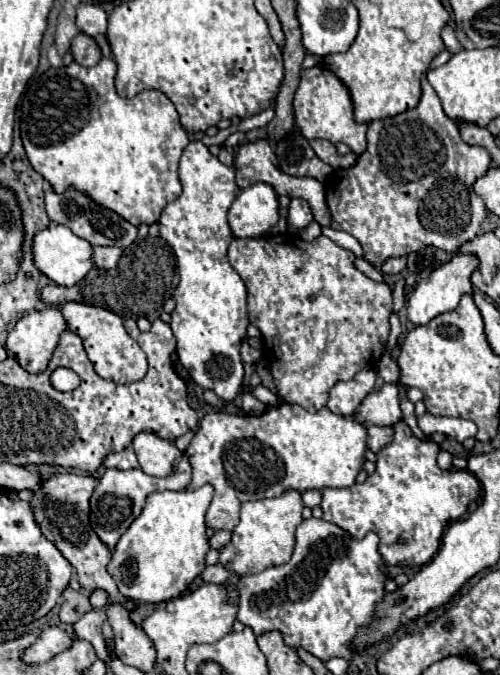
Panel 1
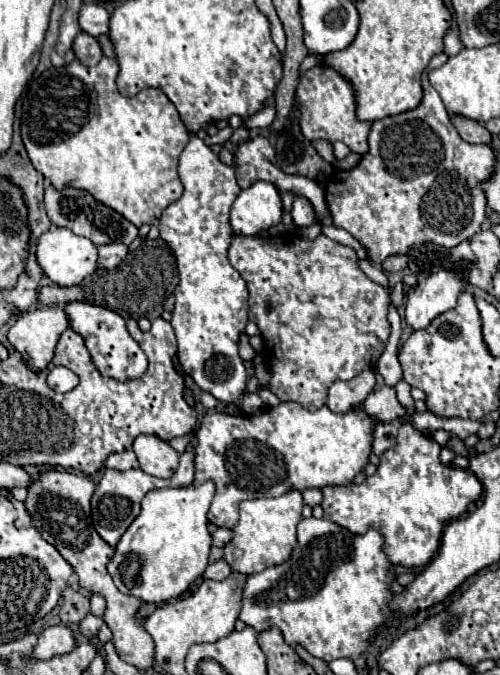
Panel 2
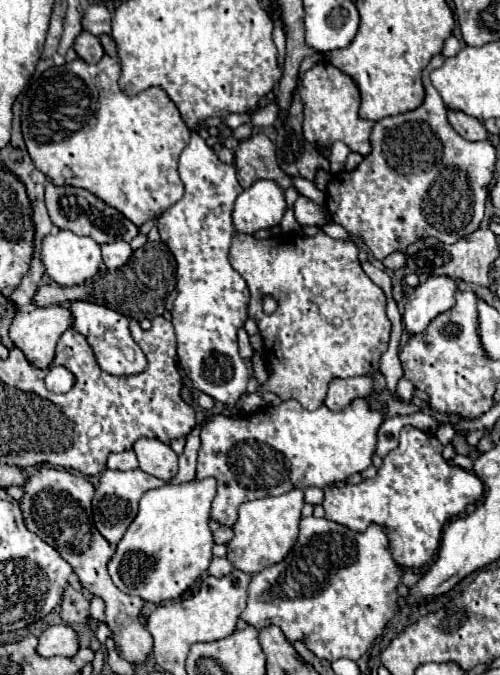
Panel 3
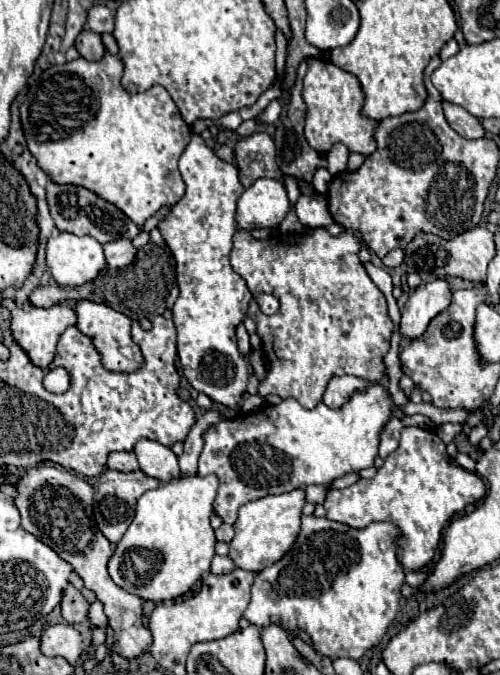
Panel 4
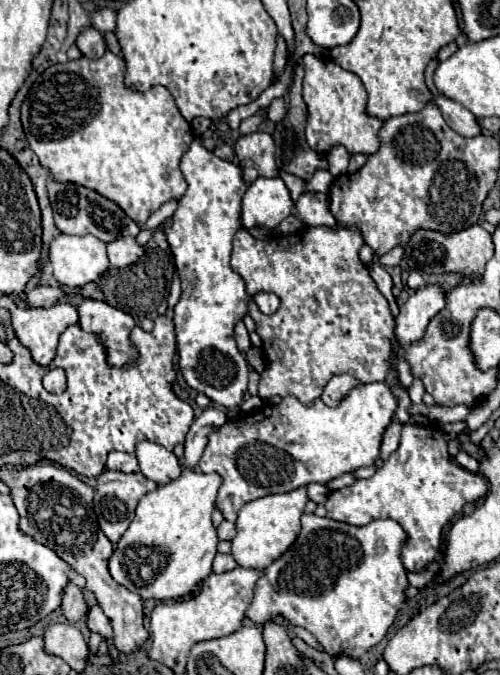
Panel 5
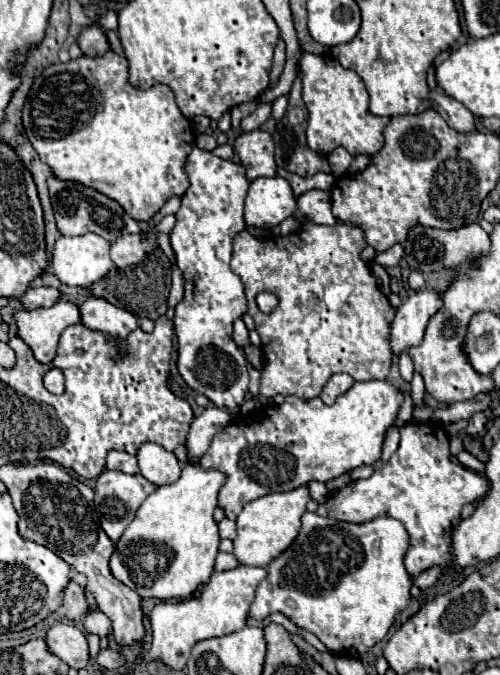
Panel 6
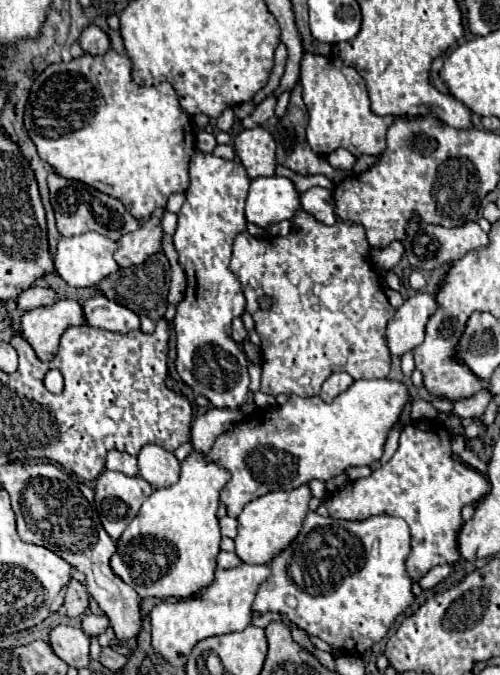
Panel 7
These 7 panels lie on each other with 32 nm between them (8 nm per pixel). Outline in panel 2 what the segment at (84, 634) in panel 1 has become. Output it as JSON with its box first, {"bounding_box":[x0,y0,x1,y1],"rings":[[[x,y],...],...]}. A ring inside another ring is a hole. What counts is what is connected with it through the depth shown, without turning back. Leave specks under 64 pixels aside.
{"bounding_box":[80,614,104,650],"rings":[[[88,614],[88,616],[80,622],[80,630],[82,630],[82,634],[94,638],[98,650],[102,648],[102,642],[98,642],[98,636],[96,636],[96,634],[98,634],[98,630],[100,630],[102,624],[104,624],[104,620],[102,620],[102,618],[96,618],[96,616],[92,616],[92,614]]]}

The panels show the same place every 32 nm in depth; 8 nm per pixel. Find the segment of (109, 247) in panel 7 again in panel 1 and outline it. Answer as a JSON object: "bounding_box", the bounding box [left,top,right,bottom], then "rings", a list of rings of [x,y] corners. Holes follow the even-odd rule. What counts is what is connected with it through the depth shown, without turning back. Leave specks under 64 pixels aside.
{"bounding_box":[34,222,94,286],"rings":[[[52,222],[46,230],[36,234],[34,238],[34,264],[54,284],[74,286],[94,268],[94,246],[88,240],[76,236],[70,228]]]}

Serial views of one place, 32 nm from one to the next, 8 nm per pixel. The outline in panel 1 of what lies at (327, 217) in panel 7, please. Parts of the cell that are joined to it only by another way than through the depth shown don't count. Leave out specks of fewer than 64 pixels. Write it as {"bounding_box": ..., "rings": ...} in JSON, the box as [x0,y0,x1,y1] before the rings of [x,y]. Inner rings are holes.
{"bounding_box":[288,198,314,230],"rings":[[[292,198],[290,210],[288,210],[288,226],[290,226],[290,230],[306,228],[312,220],[314,220],[314,216],[312,216],[312,210],[310,210],[308,202],[302,200],[302,198]]]}

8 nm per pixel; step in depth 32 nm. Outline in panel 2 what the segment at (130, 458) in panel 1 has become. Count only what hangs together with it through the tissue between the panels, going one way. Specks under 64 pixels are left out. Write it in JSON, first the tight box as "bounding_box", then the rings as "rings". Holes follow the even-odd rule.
{"bounding_box":[106,450,138,470],"rings":[[[124,450],[118,454],[110,454],[106,460],[106,468],[114,468],[114,470],[130,470],[130,468],[138,468],[138,460],[134,450]]]}

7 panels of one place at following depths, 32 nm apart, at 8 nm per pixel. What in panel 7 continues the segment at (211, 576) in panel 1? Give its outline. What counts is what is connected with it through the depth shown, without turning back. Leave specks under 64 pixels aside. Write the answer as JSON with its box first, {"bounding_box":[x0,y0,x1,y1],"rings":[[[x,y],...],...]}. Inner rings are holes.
{"bounding_box":[218,552,242,568],"rings":[[[220,552],[218,554],[218,568],[236,568],[242,560],[236,556],[236,552]]]}

